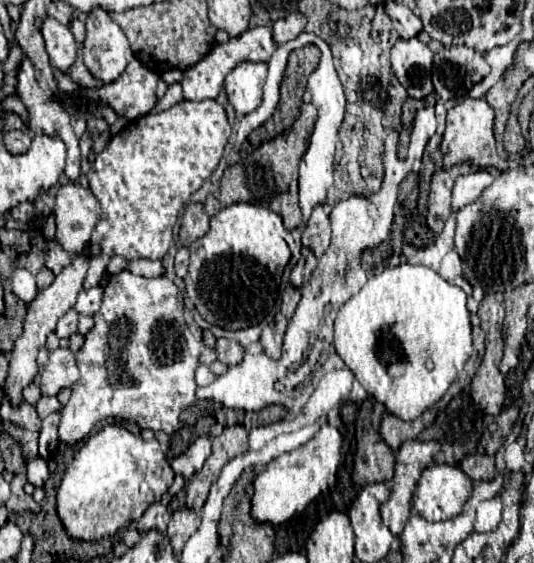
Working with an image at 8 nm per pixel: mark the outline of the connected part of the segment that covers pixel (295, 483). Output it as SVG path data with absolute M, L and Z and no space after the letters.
M326 424L322 430L304 446L276 456L254 480L252 518L258 522L282 524L294 514L300 514L316 496L329 491L330 480L335 480L341 463L343 438L340 432Z

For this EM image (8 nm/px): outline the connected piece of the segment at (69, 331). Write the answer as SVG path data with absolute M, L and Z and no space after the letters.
M68 310L56 326L56 336L58 338L70 338L72 334L78 332L78 312L76 310Z

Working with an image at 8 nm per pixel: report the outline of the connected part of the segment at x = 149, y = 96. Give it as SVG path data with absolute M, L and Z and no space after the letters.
M134 58L118 80L98 90L84 90L84 96L90 98L90 110L96 108L96 102L104 102L112 106L118 116L136 120L156 104L156 76Z

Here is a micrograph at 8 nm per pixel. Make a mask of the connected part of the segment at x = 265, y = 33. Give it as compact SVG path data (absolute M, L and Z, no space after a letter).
M256 26L246 30L240 38L232 38L226 44L218 44L212 48L200 62L183 72L181 82L183 96L186 100L206 100L206 98L216 98L218 92L224 86L226 74L240 62L250 60L250 62L268 62L272 52L276 50L276 42L272 40L272 28L270 26Z

